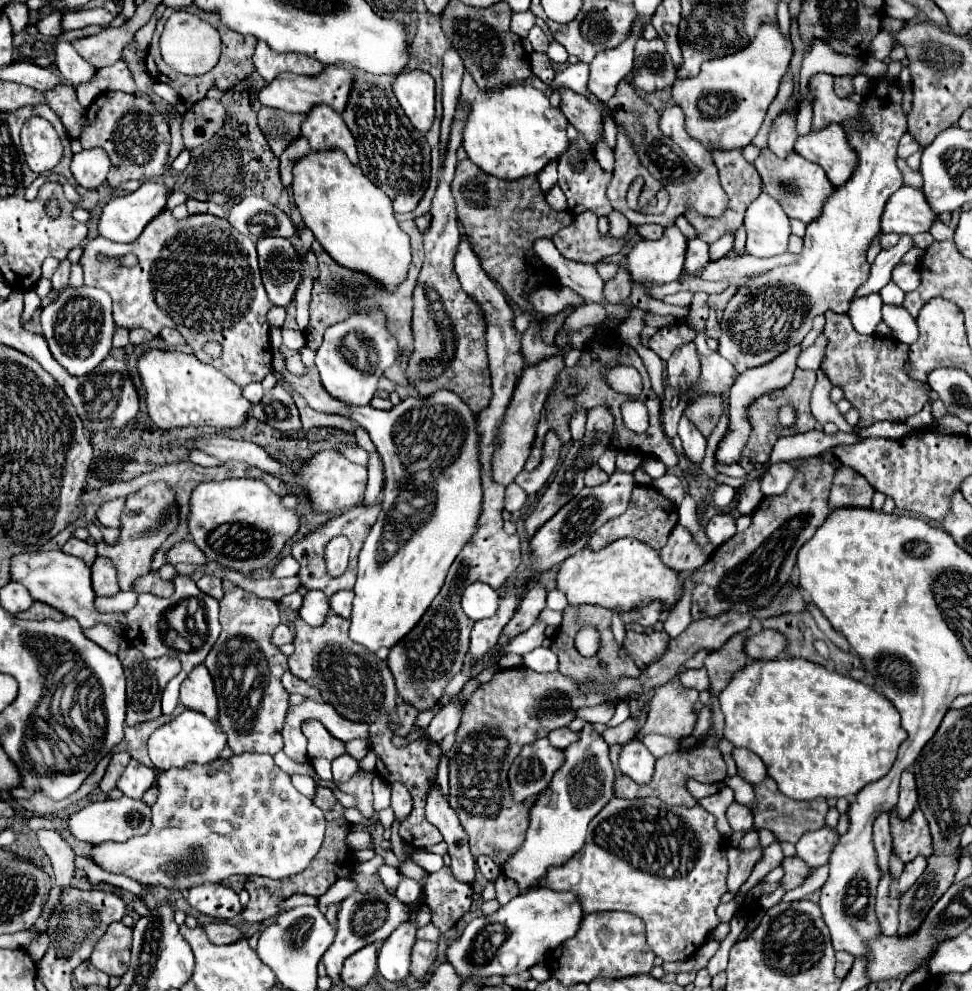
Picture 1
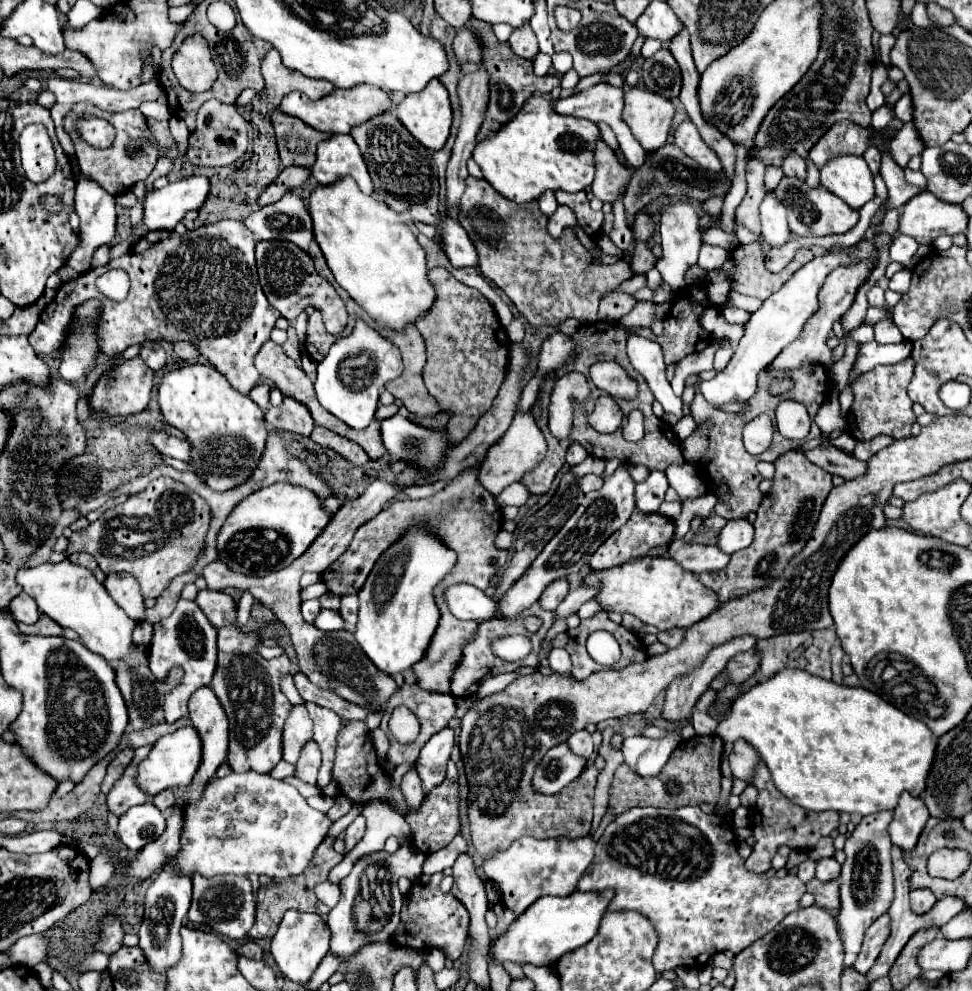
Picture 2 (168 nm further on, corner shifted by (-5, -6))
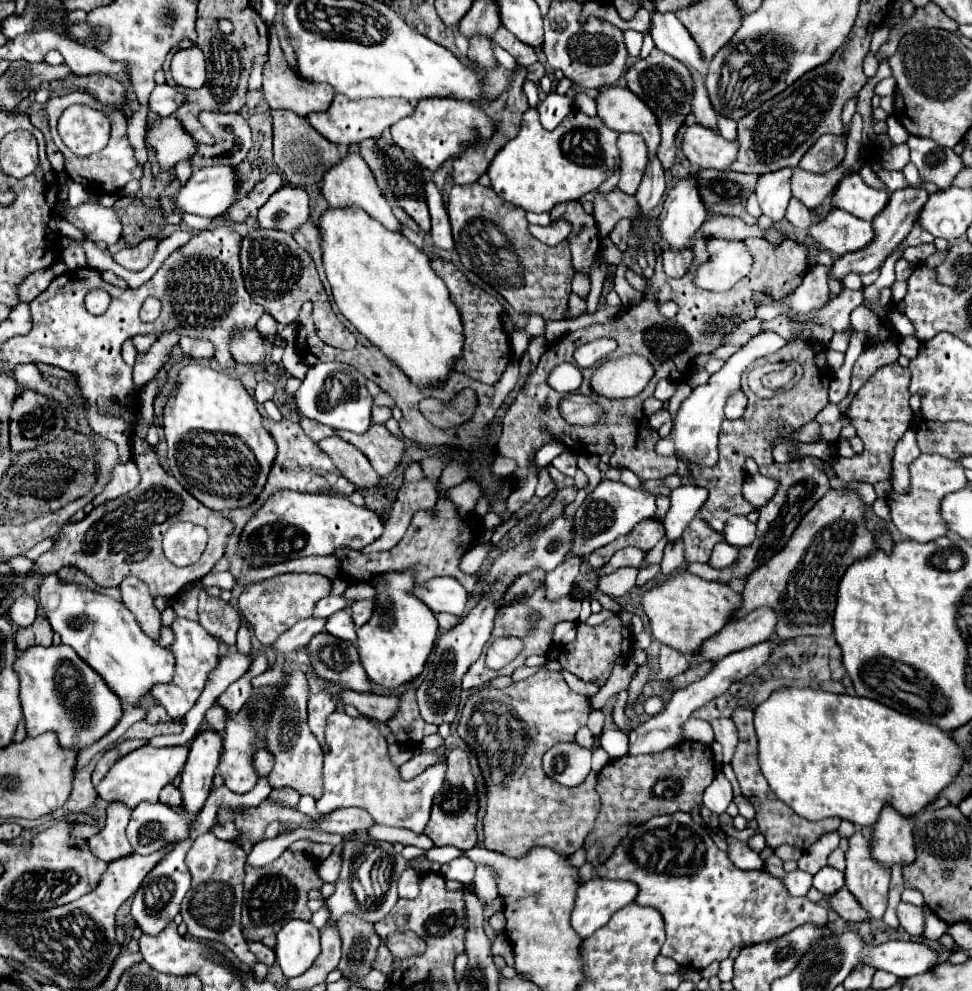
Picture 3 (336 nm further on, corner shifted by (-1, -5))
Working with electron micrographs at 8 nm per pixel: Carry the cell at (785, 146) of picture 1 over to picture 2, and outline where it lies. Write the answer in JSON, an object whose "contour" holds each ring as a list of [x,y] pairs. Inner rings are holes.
{"contour":[[[789,154],[787,158],[783,158],[783,172],[785,172],[785,176],[795,176],[795,178],[801,178],[801,180],[805,180],[805,172],[807,172],[807,168],[805,168],[805,160],[801,158],[801,156],[797,156],[797,154]]]}

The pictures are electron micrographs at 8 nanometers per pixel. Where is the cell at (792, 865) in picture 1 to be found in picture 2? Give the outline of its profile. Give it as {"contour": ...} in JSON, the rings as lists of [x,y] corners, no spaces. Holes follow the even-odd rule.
{"contour":[[[817,878],[807,882],[807,892],[811,892],[815,896],[815,904],[821,908],[837,908],[839,904],[839,880],[829,880],[829,882],[821,882]]]}

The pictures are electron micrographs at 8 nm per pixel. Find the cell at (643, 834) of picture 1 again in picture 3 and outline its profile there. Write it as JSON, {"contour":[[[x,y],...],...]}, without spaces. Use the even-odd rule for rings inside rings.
{"contour":[[[673,813],[659,815],[635,827],[627,839],[623,839],[621,847],[613,853],[613,859],[605,863],[605,867],[597,867],[595,875],[609,879],[625,879],[639,885],[639,895],[635,903],[655,907],[665,921],[667,941],[663,943],[661,955],[677,959],[681,967],[689,969],[705,969],[713,961],[723,961],[729,957],[731,949],[739,943],[761,943],[775,937],[781,937],[805,923],[813,923],[817,927],[825,927],[827,909],[819,903],[813,903],[805,897],[793,897],[785,889],[783,881],[767,873],[765,869],[743,871],[729,861],[729,855],[713,843],[709,833],[701,829],[689,813]]]}

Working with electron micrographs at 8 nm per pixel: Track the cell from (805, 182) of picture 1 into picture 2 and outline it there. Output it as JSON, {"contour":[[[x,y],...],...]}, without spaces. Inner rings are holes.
{"contour":[[[783,176],[781,182],[777,184],[777,188],[773,188],[771,192],[787,208],[789,228],[797,236],[843,234],[843,232],[849,232],[857,224],[857,220],[859,220],[859,212],[857,210],[853,210],[849,204],[845,204],[845,200],[837,198],[833,192],[829,192],[821,184],[817,188],[811,188],[805,180],[797,180],[797,178],[791,178],[791,176]]]}

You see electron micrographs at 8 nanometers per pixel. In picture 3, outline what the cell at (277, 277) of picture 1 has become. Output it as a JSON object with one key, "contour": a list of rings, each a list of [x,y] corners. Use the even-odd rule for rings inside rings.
{"contour":[[[251,229],[241,239],[239,259],[241,259],[241,273],[243,273],[247,293],[251,295],[253,303],[261,305],[277,323],[283,325],[295,323],[301,305],[305,301],[311,301],[319,339],[337,349],[355,347],[353,333],[337,319],[337,315],[331,309],[329,297],[319,281],[311,255],[303,247],[299,247],[289,233],[277,229]]]}

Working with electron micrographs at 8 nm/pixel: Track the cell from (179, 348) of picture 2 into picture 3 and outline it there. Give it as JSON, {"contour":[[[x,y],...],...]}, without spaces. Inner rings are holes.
{"contour":[[[183,337],[179,343],[181,351],[191,357],[191,359],[211,359],[215,357],[215,347],[211,341],[205,339],[193,339],[193,337]]]}

